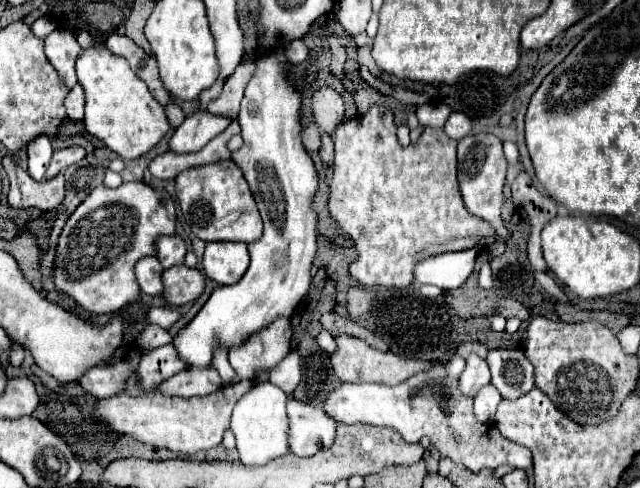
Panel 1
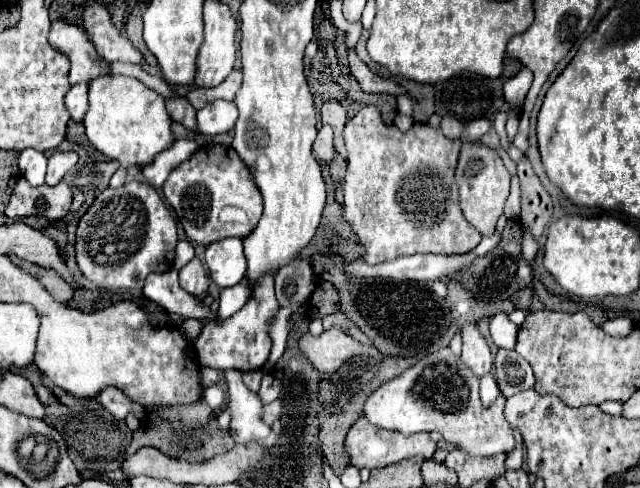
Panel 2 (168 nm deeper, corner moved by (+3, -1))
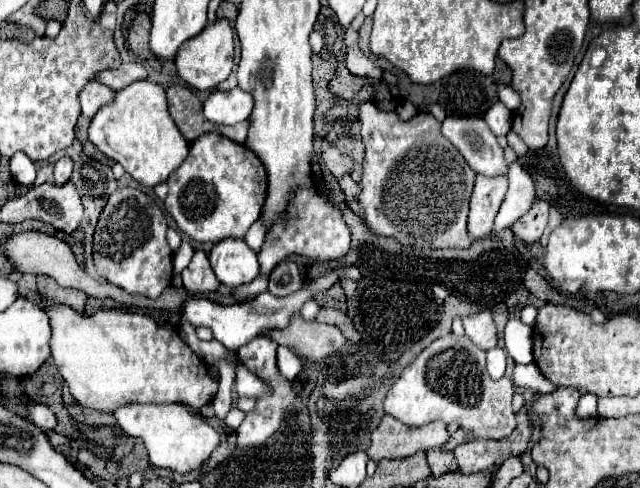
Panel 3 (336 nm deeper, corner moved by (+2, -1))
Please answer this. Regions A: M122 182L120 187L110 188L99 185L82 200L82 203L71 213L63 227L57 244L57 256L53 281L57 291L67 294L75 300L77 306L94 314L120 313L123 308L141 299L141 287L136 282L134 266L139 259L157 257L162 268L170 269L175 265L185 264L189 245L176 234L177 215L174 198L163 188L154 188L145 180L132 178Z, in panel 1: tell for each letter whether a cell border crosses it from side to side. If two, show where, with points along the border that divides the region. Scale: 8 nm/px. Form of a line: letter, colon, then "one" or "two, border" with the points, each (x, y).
A: two, border (175, 234), (163, 235), (154, 243), (157, 256)

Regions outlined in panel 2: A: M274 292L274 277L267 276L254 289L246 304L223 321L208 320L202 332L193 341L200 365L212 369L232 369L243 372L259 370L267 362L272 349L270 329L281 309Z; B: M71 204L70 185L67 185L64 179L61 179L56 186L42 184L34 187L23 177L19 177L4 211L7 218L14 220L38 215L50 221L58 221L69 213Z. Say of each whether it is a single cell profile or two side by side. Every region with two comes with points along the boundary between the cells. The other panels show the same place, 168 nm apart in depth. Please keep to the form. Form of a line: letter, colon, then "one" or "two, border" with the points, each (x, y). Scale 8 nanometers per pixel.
A: one
B: one

